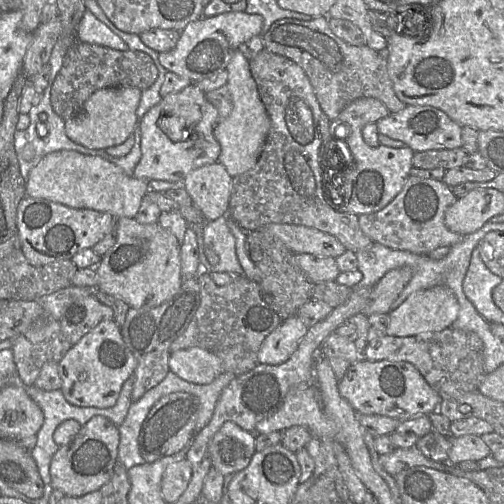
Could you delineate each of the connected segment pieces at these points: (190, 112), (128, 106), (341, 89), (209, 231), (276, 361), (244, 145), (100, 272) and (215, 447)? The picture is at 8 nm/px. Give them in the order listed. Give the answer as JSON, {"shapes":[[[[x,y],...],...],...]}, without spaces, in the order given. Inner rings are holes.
{"shapes":[[[[192,82],[181,91],[168,94],[162,99],[158,103],[161,106],[161,115],[158,117],[163,118],[167,115],[182,117],[187,121],[187,129],[191,126],[193,131],[206,105],[204,96],[196,83]]],[[[136,87],[103,88],[95,91],[86,100],[80,113],[65,120],[67,137],[89,149],[107,149],[123,143],[135,130],[141,92]]],[[[318,16],[308,21],[292,18],[275,21],[262,35],[264,49],[293,60],[304,70],[330,121],[335,120],[352,101],[362,97],[379,99],[390,113],[404,109],[406,104],[394,91],[387,60],[366,44],[354,46],[337,37],[329,27],[329,18]]],[[[224,216],[208,221],[204,225],[192,227],[197,236],[202,272],[234,272],[240,276],[244,275],[244,270],[236,255],[235,237]],[[205,247],[210,247],[215,251],[219,257],[218,264],[210,265],[205,255]]],[[[297,315],[282,320],[262,342],[258,352],[259,363],[279,365],[286,362],[308,329]]],[[[239,50],[234,52],[226,71],[226,86],[231,93],[233,107],[225,119],[218,121],[213,133],[221,147],[218,162],[225,167],[231,177],[235,177],[256,165],[270,129],[270,118],[252,77],[249,60]]],[[[116,218],[115,244],[95,267],[97,289],[115,296],[130,308],[153,308],[175,296],[183,283],[180,246],[177,238],[158,222],[141,224],[135,218]]],[[[225,422],[208,445],[211,466],[224,477],[245,469],[256,452],[255,438],[255,433]]]]}

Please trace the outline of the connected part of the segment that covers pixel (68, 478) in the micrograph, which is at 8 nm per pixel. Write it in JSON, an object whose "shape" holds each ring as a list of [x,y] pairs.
{"shape":[[[94,416],[76,436],[60,446],[50,464],[51,486],[65,496],[81,497],[99,490],[111,478],[117,463],[120,435],[118,426],[104,416]]]}

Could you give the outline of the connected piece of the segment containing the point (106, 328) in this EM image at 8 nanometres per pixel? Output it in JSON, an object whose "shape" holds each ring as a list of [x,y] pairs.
{"shape":[[[113,319],[102,321],[74,344],[58,362],[62,394],[75,406],[111,408],[136,367],[137,360],[126,346],[121,328]]]}

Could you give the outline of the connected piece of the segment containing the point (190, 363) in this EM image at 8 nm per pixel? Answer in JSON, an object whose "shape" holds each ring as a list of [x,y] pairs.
{"shape":[[[191,347],[170,354],[169,370],[194,384],[209,384],[222,372],[221,360],[208,350]]]}

